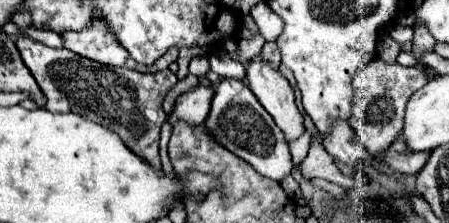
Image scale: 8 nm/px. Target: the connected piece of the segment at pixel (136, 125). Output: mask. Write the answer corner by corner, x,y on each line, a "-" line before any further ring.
25,36
17,38
17,48
21,52
25,66
29,68
35,82
39,84
39,88
45,96
45,108
49,112
75,112
79,116
87,116
89,120
99,122
99,124
111,128
115,134
119,134
119,138
123,142
127,142
127,146
135,154
145,158
149,164
153,164
155,168
161,166
159,164
159,128
165,120
165,112
163,112
161,104
163,104
165,94
177,82
177,76
171,70
161,70
155,74
141,74
141,72
133,72
129,68
113,68
113,66
93,62
89,58
81,58
79,54
75,54
67,48
49,48
45,44
39,44

